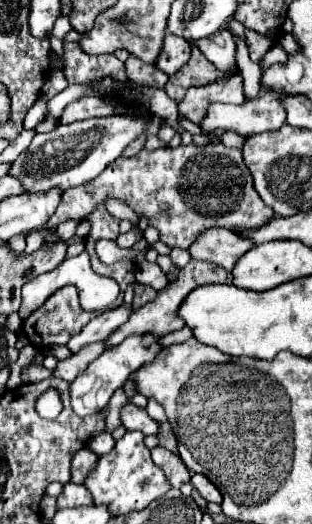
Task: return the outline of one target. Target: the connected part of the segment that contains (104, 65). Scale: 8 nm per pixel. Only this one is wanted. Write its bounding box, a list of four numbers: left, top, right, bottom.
[64,43,126,85]

